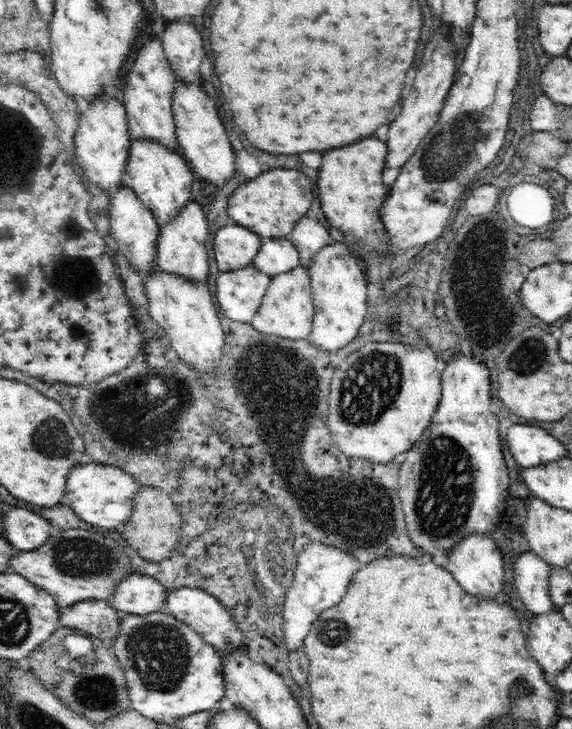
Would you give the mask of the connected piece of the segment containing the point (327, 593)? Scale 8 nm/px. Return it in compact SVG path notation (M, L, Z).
M316 542L306 546L306 550L302 550L294 572L294 582L288 588L284 604L282 628L288 651L298 651L298 648L303 648L303 640L308 636L316 618L322 611L342 600L348 584L358 569L358 561L336 546L322 546Z

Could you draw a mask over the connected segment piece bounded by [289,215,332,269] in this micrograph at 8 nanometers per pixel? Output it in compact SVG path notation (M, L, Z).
M307 215L302 216L296 226L290 232L290 241L297 248L300 255L300 265L308 269L314 254L326 246L332 244L332 239L328 229L320 222L314 221Z

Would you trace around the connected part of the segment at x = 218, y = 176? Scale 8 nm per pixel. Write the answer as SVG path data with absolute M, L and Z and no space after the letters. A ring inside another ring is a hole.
M175 78L172 114L174 115L176 140L180 153L185 157L196 176L222 188L236 172L236 156L232 151L228 134L222 126L222 120L218 116L218 108L202 88L202 82L186 84L179 78Z

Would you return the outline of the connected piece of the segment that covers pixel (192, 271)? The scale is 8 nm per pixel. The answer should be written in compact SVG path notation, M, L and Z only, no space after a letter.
M188 202L184 208L174 214L174 218L170 222L160 226L158 238L156 238L157 266L164 272L207 284L206 236L208 236L208 224L204 218L204 210L200 208L200 204Z

